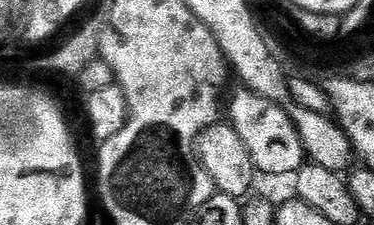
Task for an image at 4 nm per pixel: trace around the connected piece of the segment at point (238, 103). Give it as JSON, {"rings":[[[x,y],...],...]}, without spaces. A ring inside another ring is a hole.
{"rings":[[[248,89],[240,90],[234,93],[230,103],[228,100],[227,115],[229,111],[229,117],[227,119],[234,131],[239,133],[243,143],[247,145],[247,151],[251,155],[251,161],[256,170],[263,174],[300,171],[306,166],[307,156],[301,135],[297,131],[297,126],[293,124],[292,114],[280,103],[257,95]]]}

